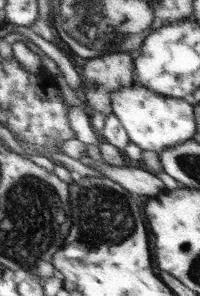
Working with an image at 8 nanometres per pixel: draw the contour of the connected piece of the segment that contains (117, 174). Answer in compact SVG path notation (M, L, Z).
M86 153L80 159L83 164L91 164L98 166L98 171L106 178L121 184L125 190L130 190L131 193L137 196L143 195L147 198L155 197L158 194L169 192L170 189L155 173L149 171L141 164L128 166L113 166L107 164L104 160L101 162L87 157Z

